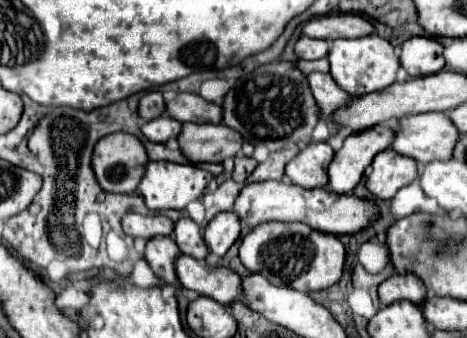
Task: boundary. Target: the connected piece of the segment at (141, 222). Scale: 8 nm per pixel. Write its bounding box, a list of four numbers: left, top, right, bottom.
[123,213,173,241]

